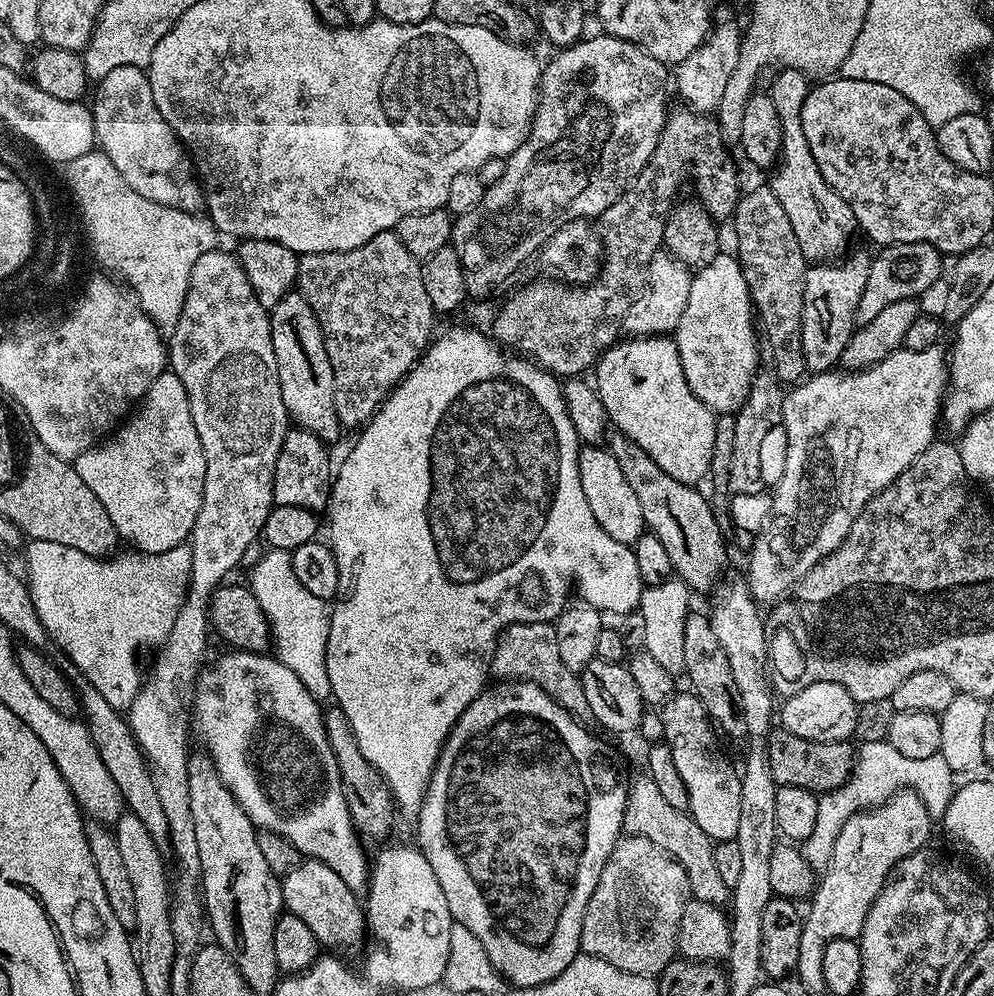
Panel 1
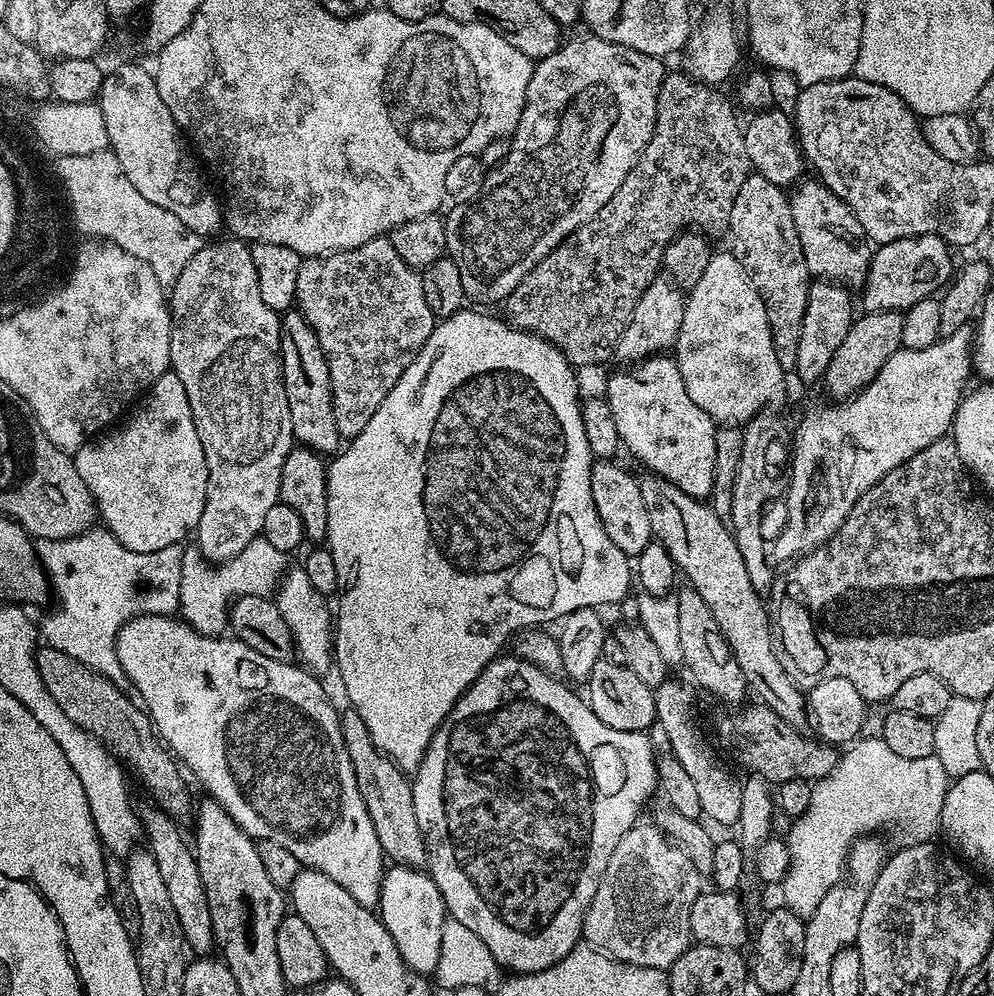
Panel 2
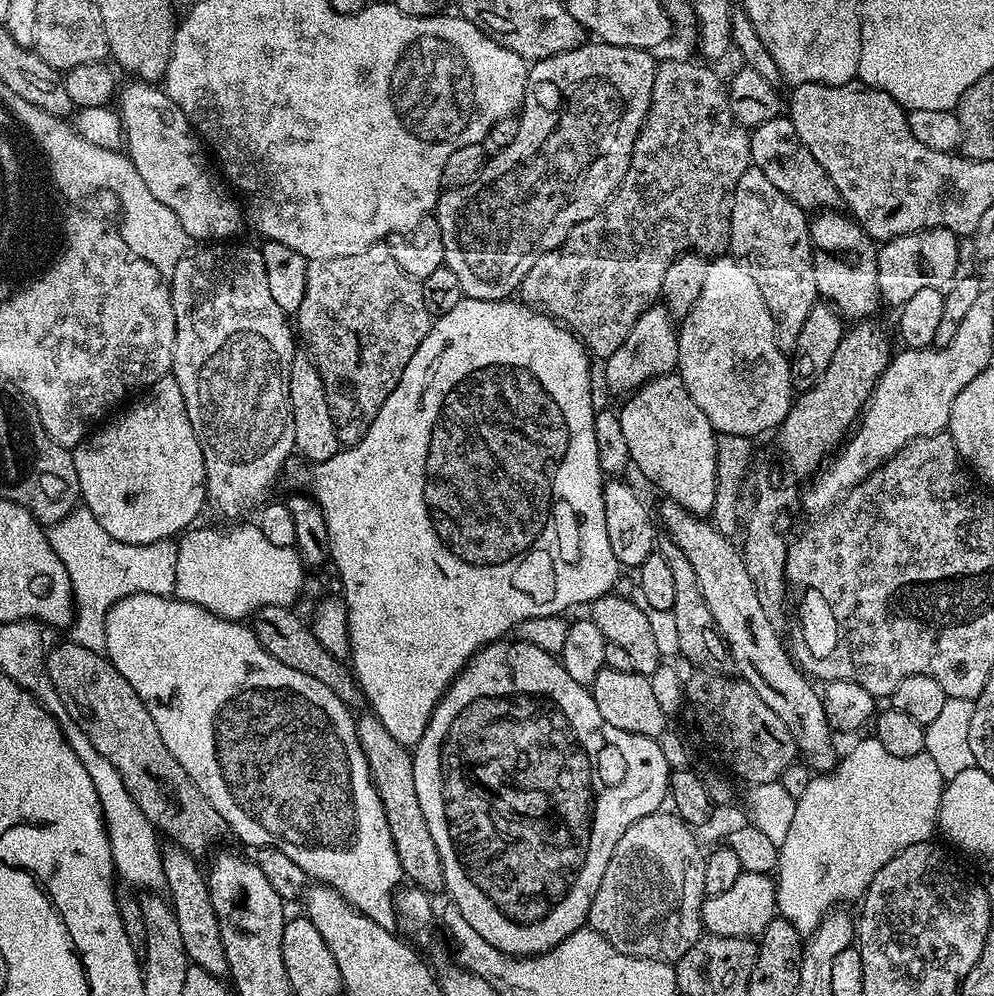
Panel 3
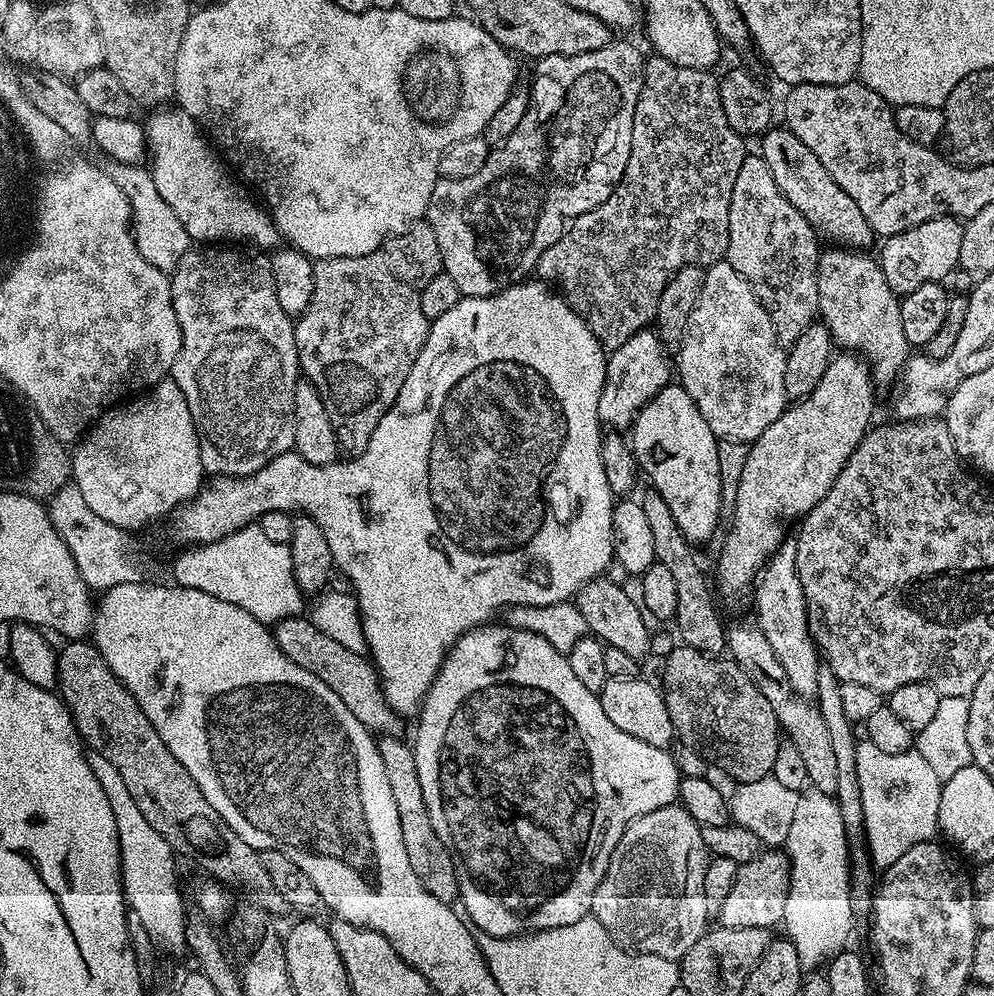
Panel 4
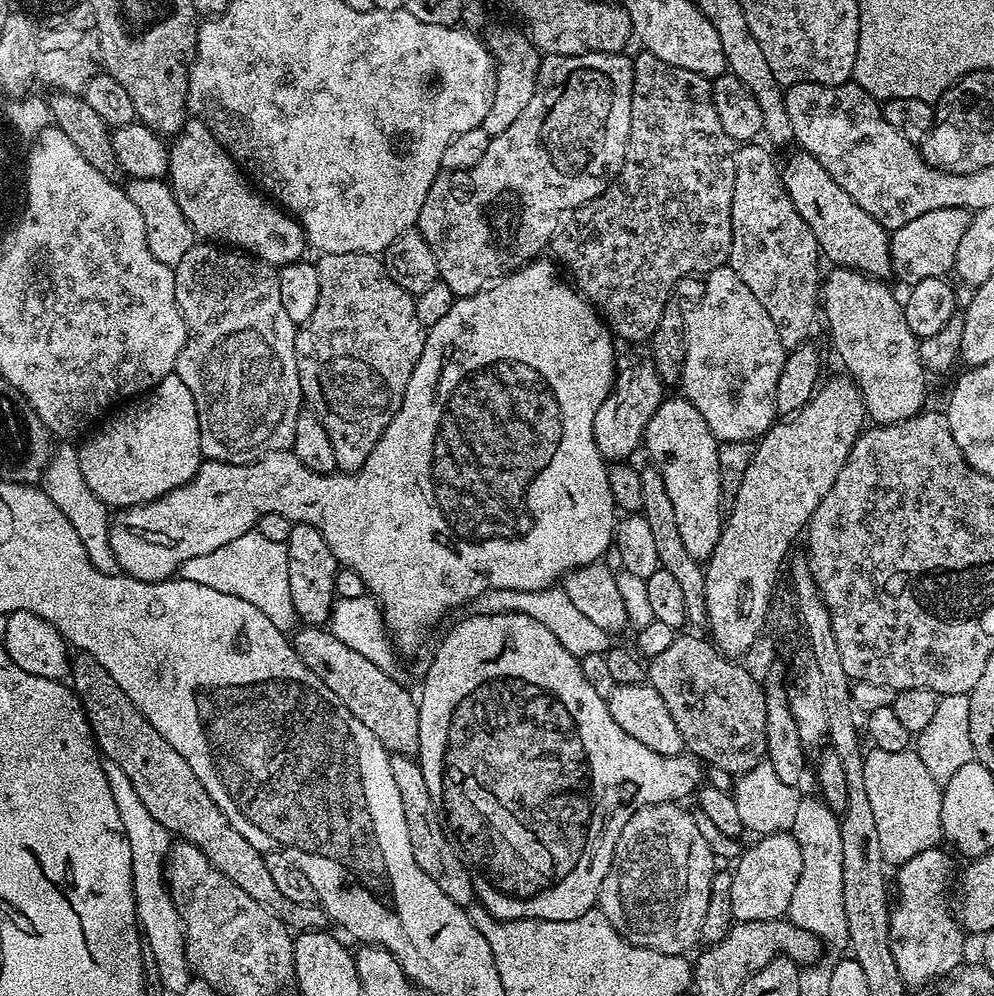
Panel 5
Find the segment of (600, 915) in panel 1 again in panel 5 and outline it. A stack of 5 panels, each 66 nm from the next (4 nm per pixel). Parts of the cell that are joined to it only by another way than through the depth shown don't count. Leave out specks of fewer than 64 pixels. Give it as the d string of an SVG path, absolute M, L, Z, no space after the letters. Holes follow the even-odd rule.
M676 802L648 804L639 808L630 822L622 826L622 834L618 834L610 870L606 878L602 878L598 910L606 914L610 926L634 946L658 950L658 954L684 956L700 940L706 906L710 906L712 879L717 870L718 859L694 826L694 818L687 807L684 809Z

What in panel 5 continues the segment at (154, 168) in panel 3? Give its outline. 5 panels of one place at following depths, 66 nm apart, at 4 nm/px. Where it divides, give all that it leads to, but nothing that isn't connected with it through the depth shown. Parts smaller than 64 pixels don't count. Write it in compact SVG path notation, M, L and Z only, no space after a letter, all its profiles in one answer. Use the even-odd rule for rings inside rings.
M189 118L184 124L184 129L176 133L171 141L168 149L166 180L171 185L173 197L177 200L182 214L185 215L186 222L192 227L197 237L208 242L215 242L220 246L231 246L273 266L292 264L305 255L306 241L300 223L289 216L279 204L269 199L263 191L253 187L240 165L213 138L211 130L201 120Z

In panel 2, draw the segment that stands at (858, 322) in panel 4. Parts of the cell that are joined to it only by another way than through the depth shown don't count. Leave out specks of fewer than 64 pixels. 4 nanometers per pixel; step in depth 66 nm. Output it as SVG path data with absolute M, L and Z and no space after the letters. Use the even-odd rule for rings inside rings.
M805 179L790 192L794 224L798 226L798 240L802 242L808 275L845 286L863 285L868 279L874 245L866 230L862 230L862 222L854 218L850 206L846 206L846 202L842 202L842 198L838 198L819 179L811 179Z

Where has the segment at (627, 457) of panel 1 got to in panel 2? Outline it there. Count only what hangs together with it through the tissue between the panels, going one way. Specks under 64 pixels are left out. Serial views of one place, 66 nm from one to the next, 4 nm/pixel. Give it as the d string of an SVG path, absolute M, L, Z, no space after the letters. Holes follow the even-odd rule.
M651 474L641 475L639 481L642 502L646 502L646 514L650 514L653 537L666 546L677 569L683 575L684 572L688 575L687 583L698 590L698 594L702 594L703 600L710 606L714 622L718 622L749 689L760 695L757 696L759 703L774 710L774 714L778 714L778 718L785 720L791 728L807 729L810 712L806 707L805 693L800 693L799 686L788 677L789 669L774 639L770 612L764 609L760 601L763 600L761 593L751 585L731 527L720 520L715 510L703 499L678 490L674 482L666 482L666 478Z

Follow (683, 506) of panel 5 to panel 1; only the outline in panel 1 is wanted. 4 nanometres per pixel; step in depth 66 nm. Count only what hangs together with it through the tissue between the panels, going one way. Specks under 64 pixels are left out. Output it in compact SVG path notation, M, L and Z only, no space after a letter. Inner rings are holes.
M642 336L624 338L606 349L594 365L594 387L606 406L611 427L617 433L629 436L670 478L678 478L683 484L699 485L700 479L709 475L711 456L714 454L714 434L717 413L701 402L690 390L686 374L682 372L682 358L678 354L675 339L668 336Z

